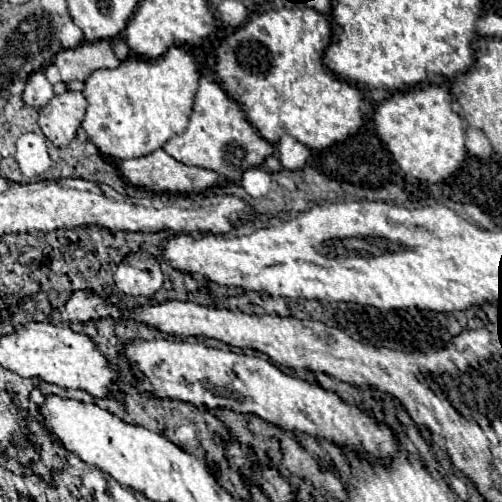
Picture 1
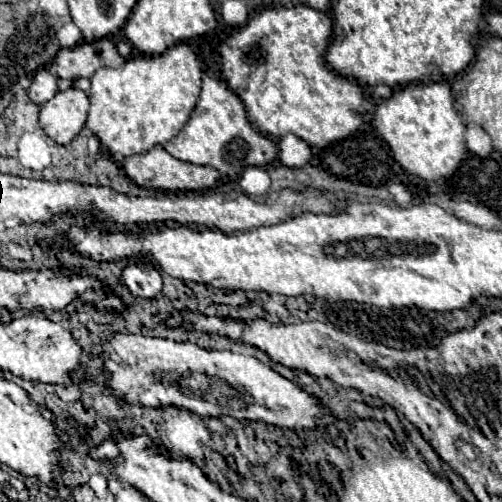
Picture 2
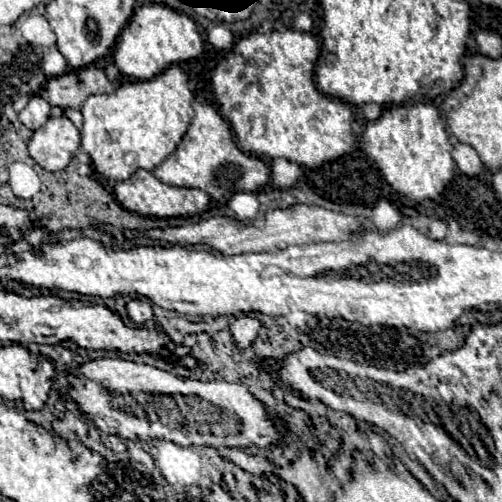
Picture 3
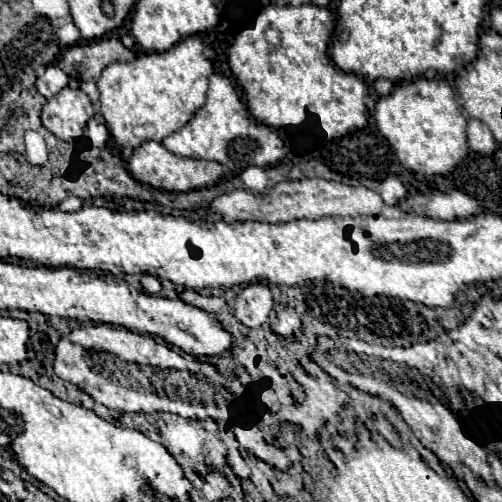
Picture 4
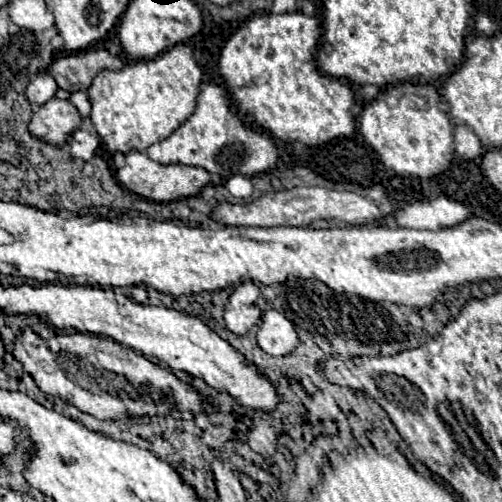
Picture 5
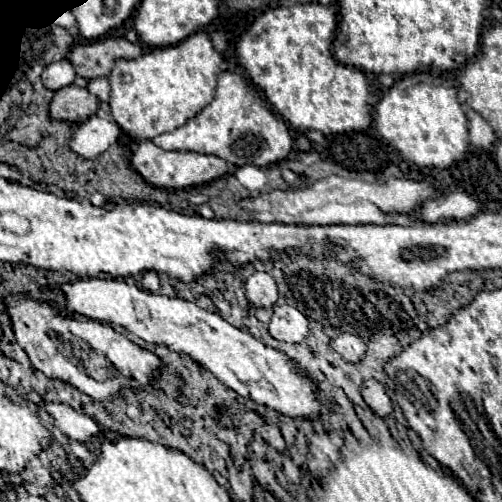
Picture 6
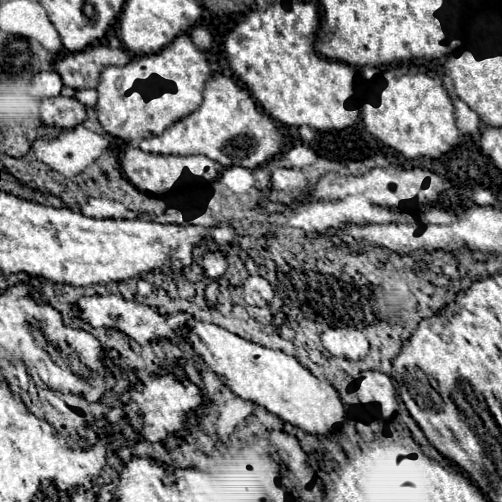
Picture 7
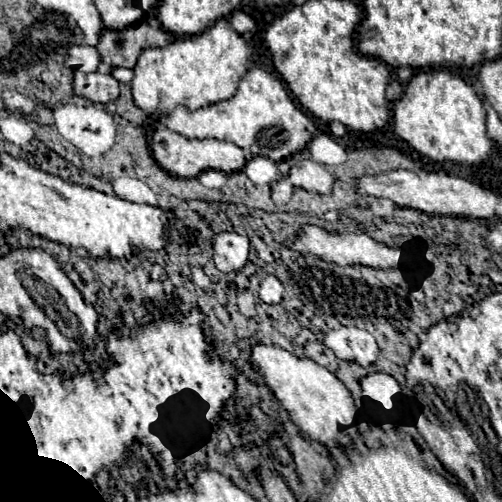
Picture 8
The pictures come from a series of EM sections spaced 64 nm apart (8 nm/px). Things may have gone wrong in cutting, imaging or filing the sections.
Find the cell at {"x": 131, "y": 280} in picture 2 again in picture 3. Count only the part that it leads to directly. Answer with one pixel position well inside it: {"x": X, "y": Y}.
{"x": 140, "y": 310}

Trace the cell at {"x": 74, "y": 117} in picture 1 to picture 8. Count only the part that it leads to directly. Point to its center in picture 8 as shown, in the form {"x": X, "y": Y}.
{"x": 101, "y": 88}

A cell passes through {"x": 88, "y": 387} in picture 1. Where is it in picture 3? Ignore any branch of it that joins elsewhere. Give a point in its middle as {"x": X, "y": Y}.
{"x": 13, "y": 373}

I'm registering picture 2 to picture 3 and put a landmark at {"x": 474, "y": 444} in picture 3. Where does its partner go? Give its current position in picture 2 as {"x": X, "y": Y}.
{"x": 480, "y": 423}

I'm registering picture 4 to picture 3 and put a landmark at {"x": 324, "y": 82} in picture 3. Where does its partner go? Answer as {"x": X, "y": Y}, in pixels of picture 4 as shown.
{"x": 337, "y": 58}

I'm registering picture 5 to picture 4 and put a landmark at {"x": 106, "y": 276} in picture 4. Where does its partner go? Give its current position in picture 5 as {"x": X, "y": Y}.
{"x": 93, "y": 287}

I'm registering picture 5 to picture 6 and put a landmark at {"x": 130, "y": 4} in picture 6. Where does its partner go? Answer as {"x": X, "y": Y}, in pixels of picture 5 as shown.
{"x": 115, "y": 15}

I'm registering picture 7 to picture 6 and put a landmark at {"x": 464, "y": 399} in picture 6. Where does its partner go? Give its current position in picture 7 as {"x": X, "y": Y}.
{"x": 465, "y": 390}

